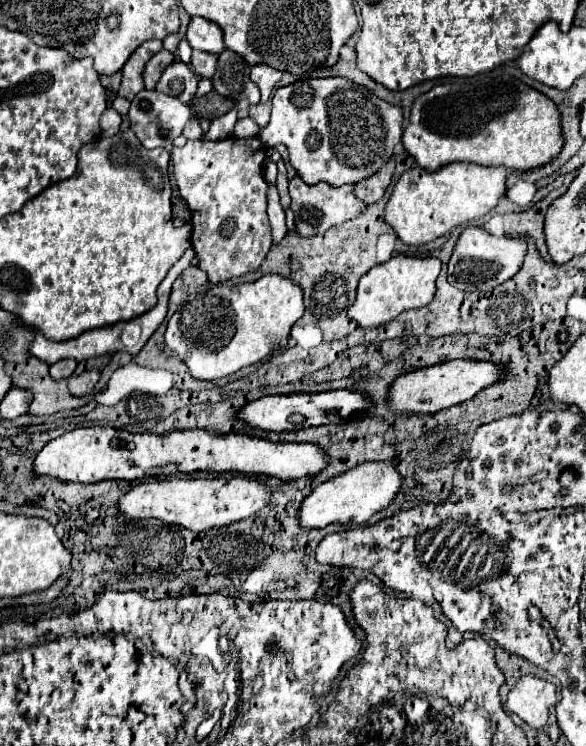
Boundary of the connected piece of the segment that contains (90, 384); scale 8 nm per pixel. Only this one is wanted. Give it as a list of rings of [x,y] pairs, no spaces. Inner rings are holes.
[[[86,370],[86,372],[82,372],[80,376],[70,378],[68,388],[70,388],[72,394],[76,394],[76,396],[80,396],[80,394],[90,394],[90,392],[94,390],[98,378],[100,378],[100,372],[98,372],[98,370]]]

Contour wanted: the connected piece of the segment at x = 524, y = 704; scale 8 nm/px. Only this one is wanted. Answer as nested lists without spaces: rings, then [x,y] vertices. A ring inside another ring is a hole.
[[[522,676],[506,700],[506,708],[518,714],[532,728],[542,728],[546,724],[550,706],[554,704],[556,686],[536,676]]]

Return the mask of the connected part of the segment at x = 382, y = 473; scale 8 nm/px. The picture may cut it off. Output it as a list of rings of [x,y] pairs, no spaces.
[[[362,462],[362,464],[342,472],[340,476],[330,478],[326,482],[322,482],[320,486],[316,486],[312,490],[312,494],[304,500],[304,506],[300,508],[298,518],[300,518],[300,524],[306,528],[324,528],[328,524],[364,524],[376,512],[388,508],[400,490],[402,490],[402,476],[394,468],[394,462]]]

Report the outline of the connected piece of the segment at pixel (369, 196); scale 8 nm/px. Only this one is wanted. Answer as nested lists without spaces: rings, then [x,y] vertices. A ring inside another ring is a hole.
[[[388,160],[372,178],[366,178],[364,182],[358,182],[354,186],[354,194],[364,202],[364,204],[374,204],[378,198],[384,196],[390,180],[394,174],[394,160]]]

